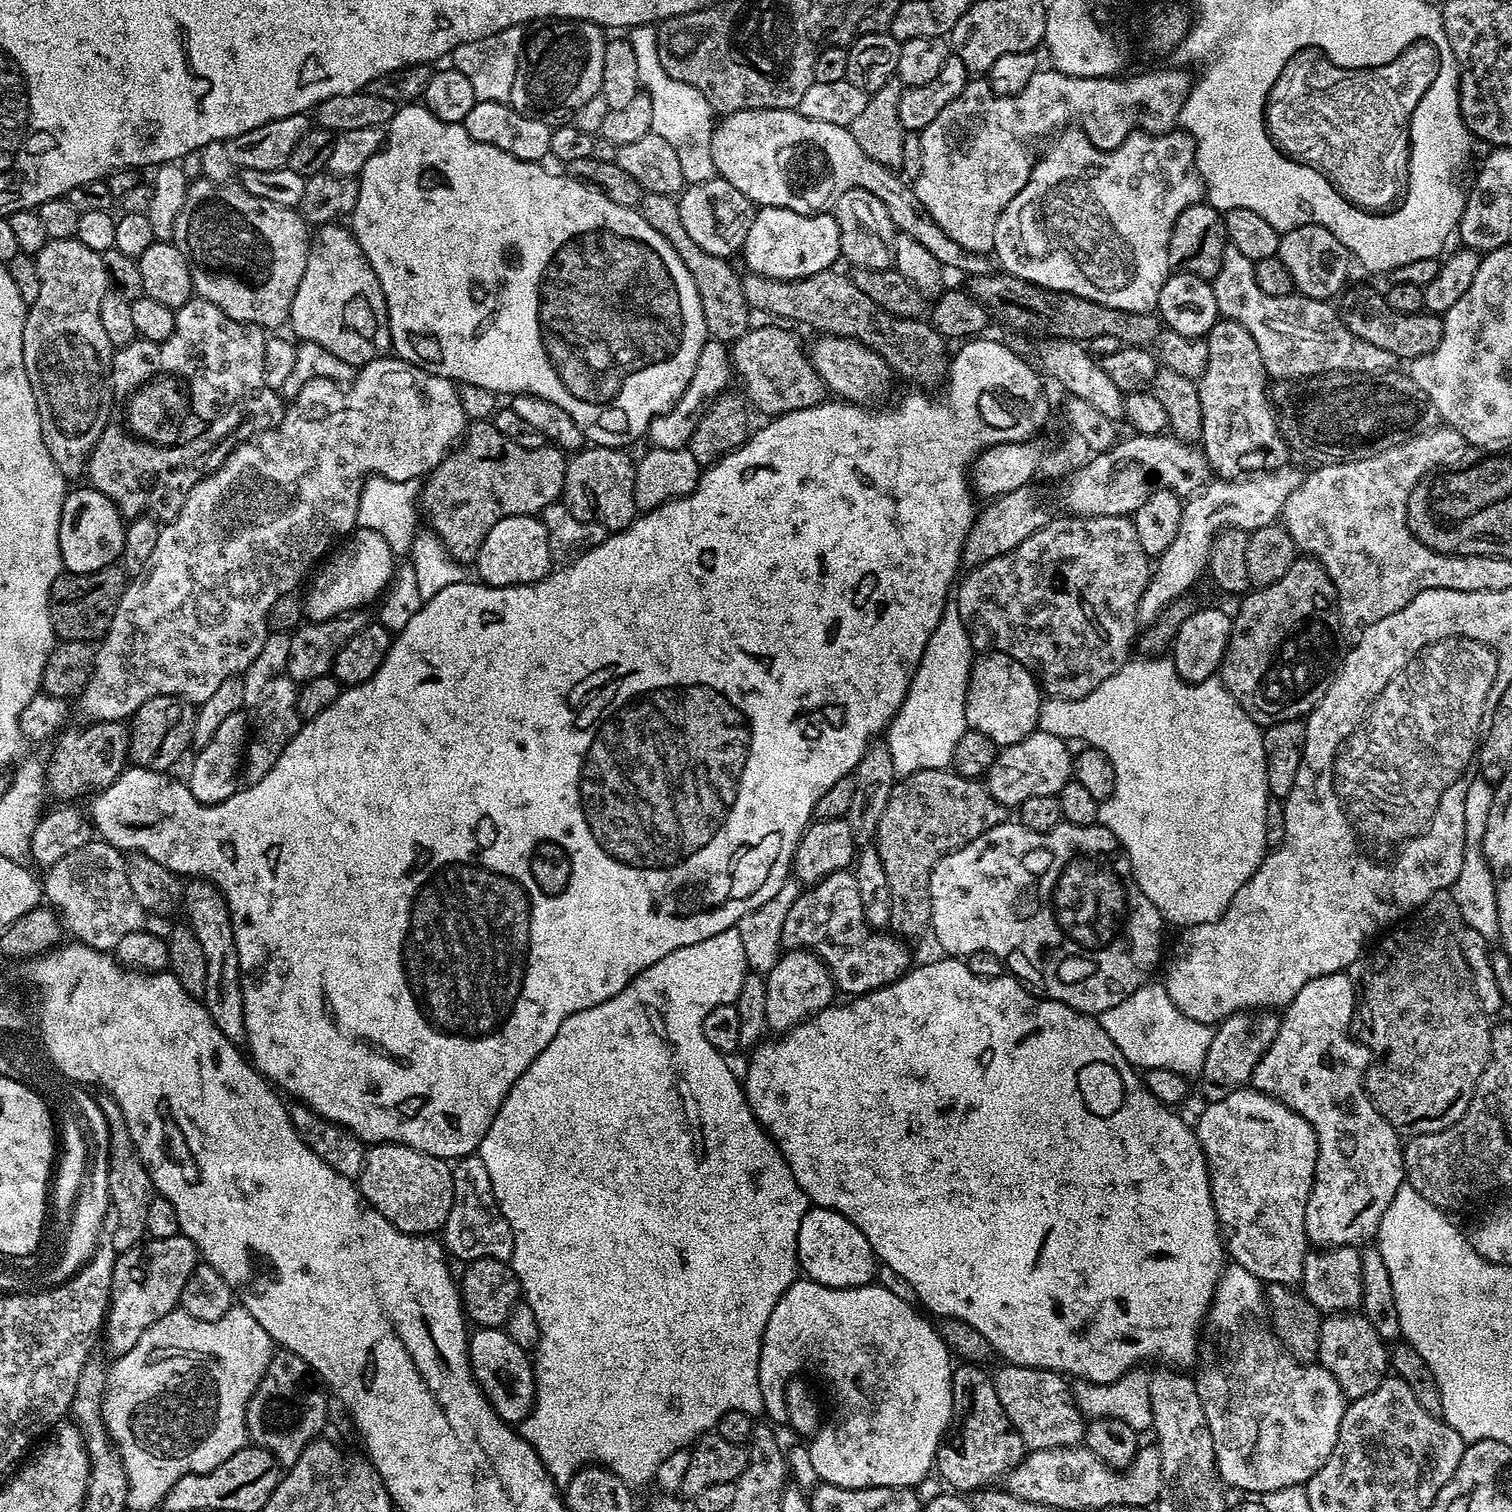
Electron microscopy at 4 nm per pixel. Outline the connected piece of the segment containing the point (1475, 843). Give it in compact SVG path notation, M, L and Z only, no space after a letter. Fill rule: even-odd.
M1483 778L1469 779L1468 788L1472 791L1472 844L1466 844L1464 847L1462 870L1458 870L1458 878L1452 883L1450 891L1454 902L1458 902L1458 911L1462 913L1464 926L1470 930L1478 930L1482 938L1492 942L1500 935L1498 894L1496 893L1497 877L1492 867L1488 865L1488 859L1484 856L1484 836L1480 832L1480 816L1490 818L1494 788Z

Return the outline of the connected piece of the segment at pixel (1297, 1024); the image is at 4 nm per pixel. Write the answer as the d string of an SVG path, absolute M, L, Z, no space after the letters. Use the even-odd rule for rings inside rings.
M1347 971L1326 974L1322 978L1314 978L1310 982L1306 982L1306 986L1302 986L1302 990L1298 990L1296 997L1283 1009L1278 1034L1274 1038L1270 1050L1266 1050L1266 1054L1262 1054L1258 1066L1254 1066L1254 1074L1250 1081L1251 1087L1255 1091L1262 1092L1266 1096L1272 1096L1278 1103L1285 1104L1290 1110L1297 1112L1312 1127L1316 1135L1316 1178L1312 1181L1312 1188L1308 1192L1304 1233L1308 1236L1309 1245L1315 1246L1317 1249L1347 1248L1349 1246L1360 1246L1365 1242L1371 1241L1368 1239L1371 1236L1373 1239L1380 1231L1382 1214L1386 1214L1386 1206L1390 1206L1394 1194L1398 1194L1398 1190L1406 1180L1401 1137L1388 1125L1386 1118L1382 1118L1382 1114L1377 1108L1373 1106L1372 1099L1368 1097L1364 1087L1364 1074L1368 1070L1370 1053L1361 1041L1359 1044L1358 1041L1352 1040L1351 1034L1348 1033L1352 1028L1352 1020L1354 1024L1354 1017L1357 1015L1357 1012L1356 986L1353 984L1351 975Z

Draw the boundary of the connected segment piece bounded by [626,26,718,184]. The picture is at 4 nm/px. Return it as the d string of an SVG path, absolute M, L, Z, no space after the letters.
M637 26L627 33L626 39L630 46L634 46L634 54L638 61L638 74L643 91L650 98L650 106L654 106L654 118L652 119L652 131L658 134L658 138L666 138L670 146L678 154L678 162L682 162L682 174L688 184L697 184L707 180L717 179L718 173L712 157L712 129L714 127L714 113L710 102L694 90L694 86L686 86L686 82L678 82L662 70L662 62L658 62L658 42L656 41L656 28L652 26Z

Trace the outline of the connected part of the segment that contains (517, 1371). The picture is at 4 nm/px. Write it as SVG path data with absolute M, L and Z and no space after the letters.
M477 1327L475 1331L468 1338L468 1365L472 1367L472 1377L497 1416L507 1424L519 1426L532 1413L536 1401L536 1369L533 1361L503 1327Z

